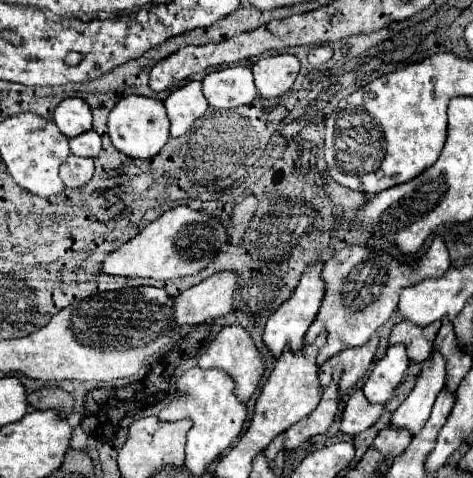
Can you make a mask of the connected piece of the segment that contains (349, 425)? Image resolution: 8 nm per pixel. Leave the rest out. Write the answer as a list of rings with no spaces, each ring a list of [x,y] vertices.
[[[353,391],[343,409],[341,431],[347,435],[357,435],[369,429],[381,417],[381,413],[383,413],[383,405],[369,403],[363,391]]]

